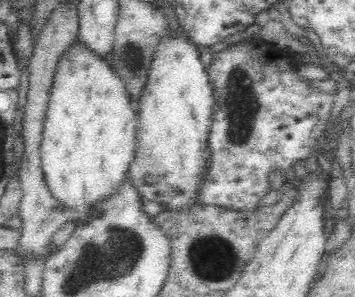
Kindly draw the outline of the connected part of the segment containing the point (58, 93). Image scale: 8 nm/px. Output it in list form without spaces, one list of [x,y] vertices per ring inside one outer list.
[[[76,38],[64,49],[54,71],[41,138],[42,169],[54,198],[74,209],[110,194],[130,170],[135,156],[138,120],[122,79],[117,78],[110,65],[98,51]]]

